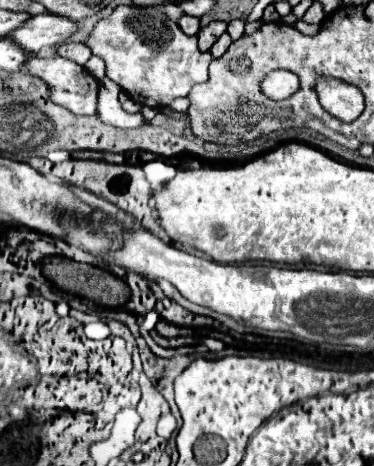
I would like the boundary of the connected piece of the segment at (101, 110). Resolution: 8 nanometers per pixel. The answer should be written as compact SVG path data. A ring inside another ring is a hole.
M110 78L100 80L100 92L98 92L98 118L116 128L136 128L142 126L142 116L140 114L128 114L124 112L119 101L121 88Z

